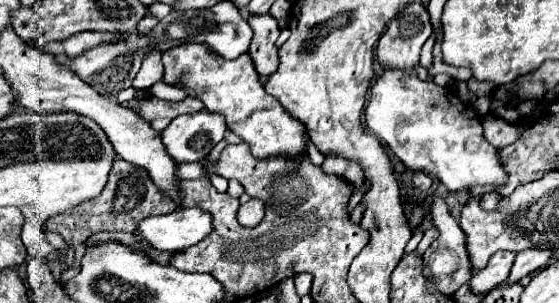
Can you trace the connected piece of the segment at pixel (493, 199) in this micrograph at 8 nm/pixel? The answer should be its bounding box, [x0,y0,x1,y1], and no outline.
[479,190,501,210]

